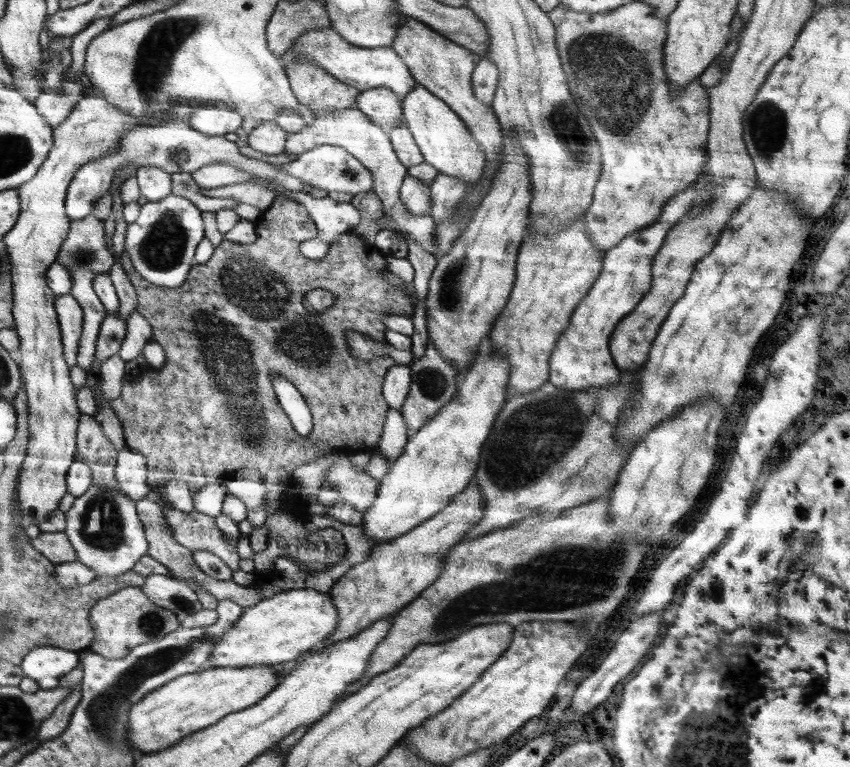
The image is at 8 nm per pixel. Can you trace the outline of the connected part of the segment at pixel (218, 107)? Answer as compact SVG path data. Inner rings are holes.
M206 102L195 107L188 125L208 136L236 132L242 126L243 116L233 112L224 103Z

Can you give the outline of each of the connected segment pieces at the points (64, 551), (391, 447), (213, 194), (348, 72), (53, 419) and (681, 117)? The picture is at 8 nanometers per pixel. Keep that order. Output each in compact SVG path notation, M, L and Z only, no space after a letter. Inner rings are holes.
M64 531L40 532L36 538L31 539L31 543L36 550L40 551L54 564L77 560L73 543L69 541L69 537Z
M389 408L379 443L375 450L390 464L402 453L409 439L408 427L402 413L395 408Z
M252 183L230 184L210 189L201 188L201 194L210 198L235 198L234 200L250 204L261 212L268 209L276 197L271 190Z
M333 27L321 28L320 30L307 30L297 36L294 44L280 57L285 70L286 64L293 60L307 58L315 62L329 74L334 75L340 82L346 82L360 92L374 87L386 87L393 90L402 101L418 85L412 76L410 69L396 51L390 46L378 46L376 48L364 48L346 42Z
M91 88L90 92L77 102L77 106L69 117L53 129L54 144L49 157L37 174L25 185L16 190L20 192L21 215L17 225L2 238L8 249L11 260L11 272L13 280L13 317L15 318L16 334L20 340L17 351L21 375L27 394L29 412L29 448L27 457L23 461L19 482L16 486L17 500L20 506L21 526L28 524L41 524L46 522L48 516L58 508L62 496L66 496L67 474L71 465L76 460L77 431L81 424L81 411L77 405L76 389L70 381L70 368L64 357L64 340L61 338L60 319L57 317L57 296L49 288L49 266L56 262L61 246L67 240L70 233L72 220L66 214L65 202L69 191L70 182L76 177L82 166L91 161L108 157L121 152L123 144L120 142L122 135L135 126L146 125L131 114L110 104L102 91Z
M629 2L607 13L576 12L560 3L556 8L545 11L545 13L552 21L552 24L554 24L556 31L556 48L558 49L561 65L564 74L566 74L572 98L577 102L578 108L581 110L583 116L588 119L590 128L594 133L594 138L596 142L598 142L598 146L600 146L602 173L600 177L598 177L599 179L593 192L592 203L583 214L583 220L586 221L586 234L589 236L591 244L598 250L604 250L605 252L620 244L626 235L653 224L654 221L658 220L662 209L664 209L664 205L667 205L670 198L694 186L694 183L699 179L698 177L702 175L702 170L704 170L702 167L704 167L704 162L707 162L706 146L707 132L709 129L707 89L701 85L699 78L693 80L688 86L685 86L683 90L673 90L673 88L671 88L663 65L663 44L667 35L667 19L660 20L655 15L655 8L646 2Z

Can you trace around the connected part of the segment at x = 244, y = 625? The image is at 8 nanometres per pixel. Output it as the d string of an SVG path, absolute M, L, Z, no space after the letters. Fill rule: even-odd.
M301 588L300 590L287 590L275 594L243 610L240 620L234 623L234 626L216 642L210 656L209 667L278 666L289 661L296 661L313 651L317 645L321 645L326 638L330 638L330 634L336 630L336 624L338 624L338 611L329 592L318 592L313 588Z

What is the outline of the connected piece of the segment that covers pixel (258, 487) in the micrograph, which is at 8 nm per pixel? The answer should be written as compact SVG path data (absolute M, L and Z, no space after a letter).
M244 469L237 477L226 481L227 494L244 501L247 506L247 520L254 528L262 527L268 516L264 502L267 488L262 475L256 469Z

